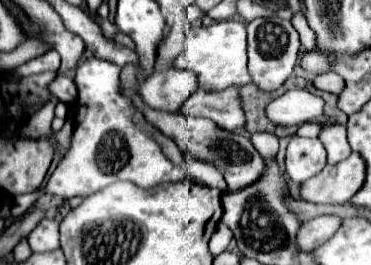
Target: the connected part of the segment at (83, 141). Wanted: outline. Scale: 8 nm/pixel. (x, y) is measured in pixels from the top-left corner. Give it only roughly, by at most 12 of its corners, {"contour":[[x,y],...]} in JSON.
{"contour":[[120,67],[76,69],[74,137],[46,183],[62,199],[116,181],[186,179],[132,123]]}

